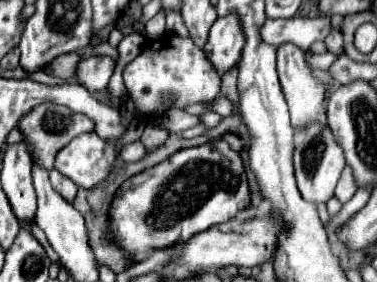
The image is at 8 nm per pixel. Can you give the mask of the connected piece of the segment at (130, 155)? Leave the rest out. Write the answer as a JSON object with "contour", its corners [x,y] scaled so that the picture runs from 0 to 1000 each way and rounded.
{"contour":[[[358,500],[358,507],[337,507],[316,528],[316,557],[332,571],[332,578],[347,578],[347,571],[369,571],[374,557],[385,550],[385,521],[374,500]]]}

